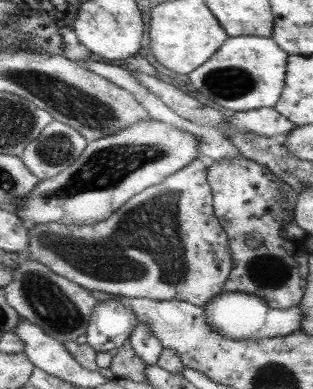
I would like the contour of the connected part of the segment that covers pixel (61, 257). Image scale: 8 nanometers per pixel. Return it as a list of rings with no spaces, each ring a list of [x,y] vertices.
[[[194,159],[165,181],[135,195],[123,209],[119,209],[119,213],[103,223],[63,225],[51,222],[29,225],[29,256],[87,289],[117,296],[188,301],[203,306],[212,297],[226,291],[226,283],[234,268],[230,236],[219,223],[214,210],[214,191],[208,179],[208,168],[206,159]]]

